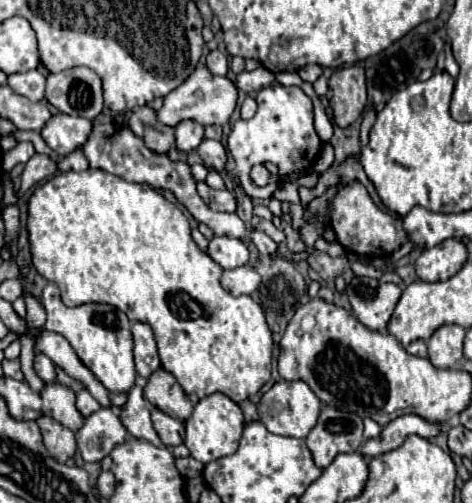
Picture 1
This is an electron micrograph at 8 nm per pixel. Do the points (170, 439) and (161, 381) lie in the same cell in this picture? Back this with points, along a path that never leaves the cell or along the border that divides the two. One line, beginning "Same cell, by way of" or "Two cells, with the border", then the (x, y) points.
Two cells, with the border (152, 408), (159, 408), (168, 416), (183, 423)

